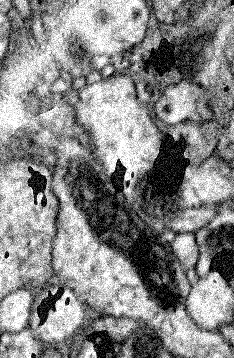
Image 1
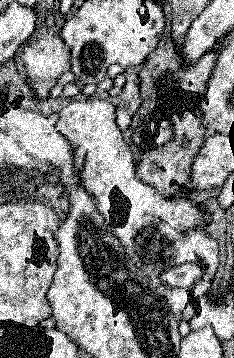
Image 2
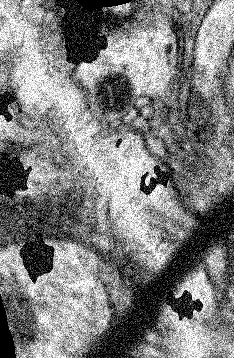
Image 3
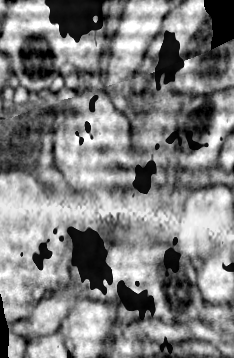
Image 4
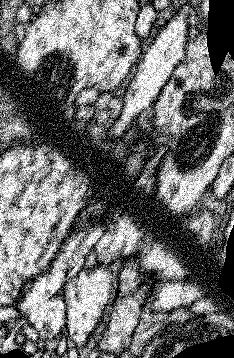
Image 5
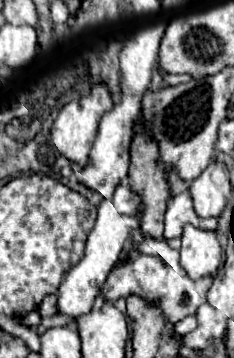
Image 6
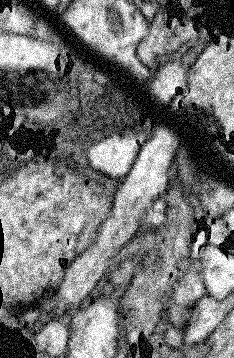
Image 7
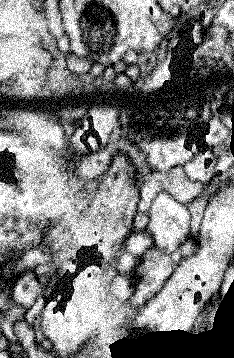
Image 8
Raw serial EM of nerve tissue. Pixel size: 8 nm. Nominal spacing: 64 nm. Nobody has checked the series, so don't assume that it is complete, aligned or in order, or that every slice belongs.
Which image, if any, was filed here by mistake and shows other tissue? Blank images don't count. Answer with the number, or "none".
none

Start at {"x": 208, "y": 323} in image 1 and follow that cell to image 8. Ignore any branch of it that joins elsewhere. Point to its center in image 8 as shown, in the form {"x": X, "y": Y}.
{"x": 169, "y": 222}

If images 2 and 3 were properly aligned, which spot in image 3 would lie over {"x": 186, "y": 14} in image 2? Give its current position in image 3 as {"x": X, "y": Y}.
{"x": 192, "y": 26}

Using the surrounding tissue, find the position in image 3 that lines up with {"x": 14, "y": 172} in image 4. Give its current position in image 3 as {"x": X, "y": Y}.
{"x": 69, "y": 240}

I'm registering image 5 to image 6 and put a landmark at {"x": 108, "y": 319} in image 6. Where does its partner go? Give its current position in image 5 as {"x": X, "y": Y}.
{"x": 100, "y": 279}

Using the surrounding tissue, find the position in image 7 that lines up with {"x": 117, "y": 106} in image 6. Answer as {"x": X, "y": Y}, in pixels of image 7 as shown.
{"x": 159, "y": 134}

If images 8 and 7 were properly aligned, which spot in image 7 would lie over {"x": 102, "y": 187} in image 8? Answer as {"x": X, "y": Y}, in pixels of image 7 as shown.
{"x": 158, "y": 238}

